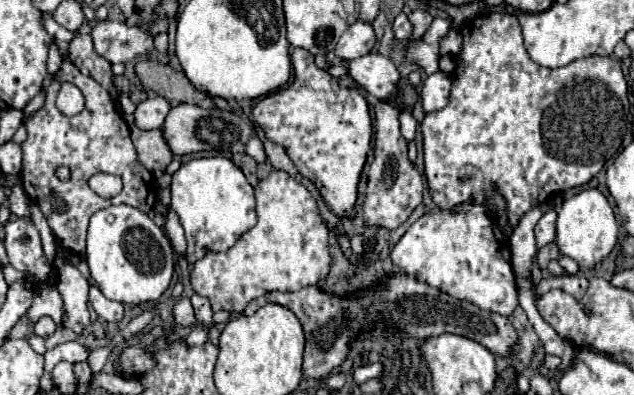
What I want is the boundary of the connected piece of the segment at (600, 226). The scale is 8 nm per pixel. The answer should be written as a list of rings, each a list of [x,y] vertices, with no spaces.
[[[584,189],[578,195],[564,201],[558,209],[558,229],[556,243],[562,255],[572,257],[580,269],[590,269],[598,261],[602,261],[618,241],[618,225],[614,211],[605,195],[598,189]]]

